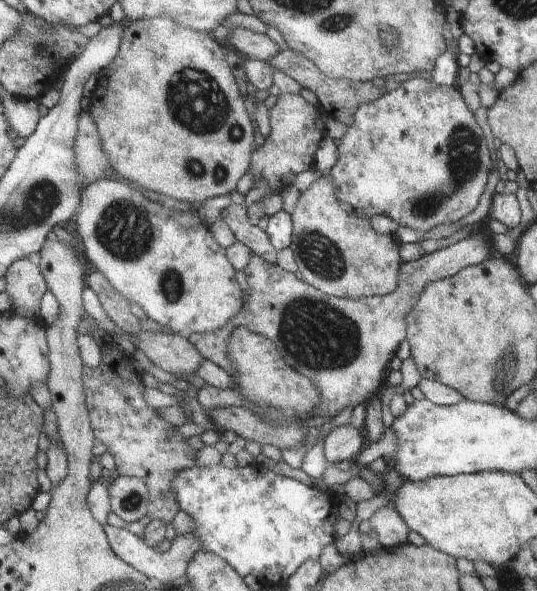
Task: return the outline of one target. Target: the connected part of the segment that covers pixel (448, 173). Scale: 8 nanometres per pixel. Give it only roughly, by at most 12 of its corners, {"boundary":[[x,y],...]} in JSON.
{"boundary":[[456,86],[359,106],[346,212],[420,235],[476,208],[490,158]]}

